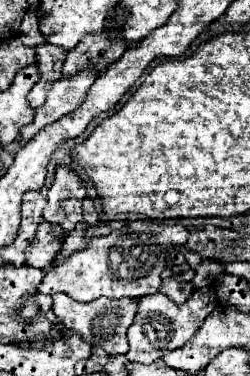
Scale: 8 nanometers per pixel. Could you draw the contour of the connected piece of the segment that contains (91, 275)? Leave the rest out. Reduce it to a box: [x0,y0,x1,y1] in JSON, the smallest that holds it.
[39,225,189,301]

